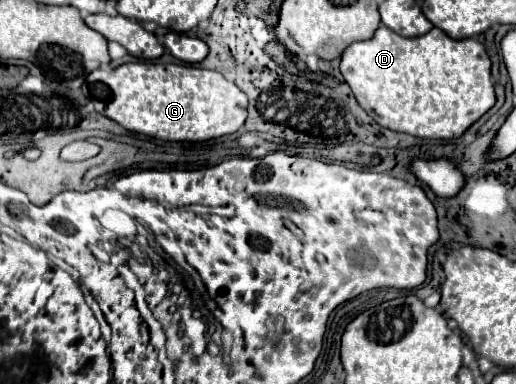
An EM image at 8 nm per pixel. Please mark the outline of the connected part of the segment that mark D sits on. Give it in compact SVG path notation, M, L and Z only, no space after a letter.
M382 25L372 39L344 49L340 73L376 123L424 139L460 137L496 103L484 45L476 39L454 41L436 27L422 37L406 39Z

